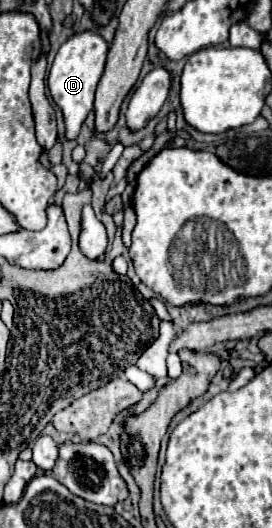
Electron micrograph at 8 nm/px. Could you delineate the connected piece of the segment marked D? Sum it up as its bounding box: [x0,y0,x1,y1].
[49,30,109,140]

